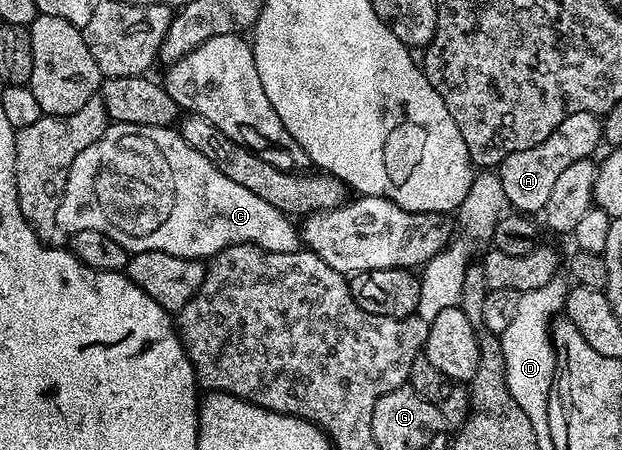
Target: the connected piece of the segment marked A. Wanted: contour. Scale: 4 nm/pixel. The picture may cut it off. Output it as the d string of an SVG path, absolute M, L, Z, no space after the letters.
M582 111L565 117L565 121L561 121L561 125L557 125L557 129L553 129L553 133L545 137L545 141L541 141L541 145L509 153L509 157L505 157L499 164L497 172L510 206L519 213L542 212L545 201L549 201L557 177L561 177L562 171L569 169L573 161L591 159L595 146L601 143L602 139L603 125L600 116Z

